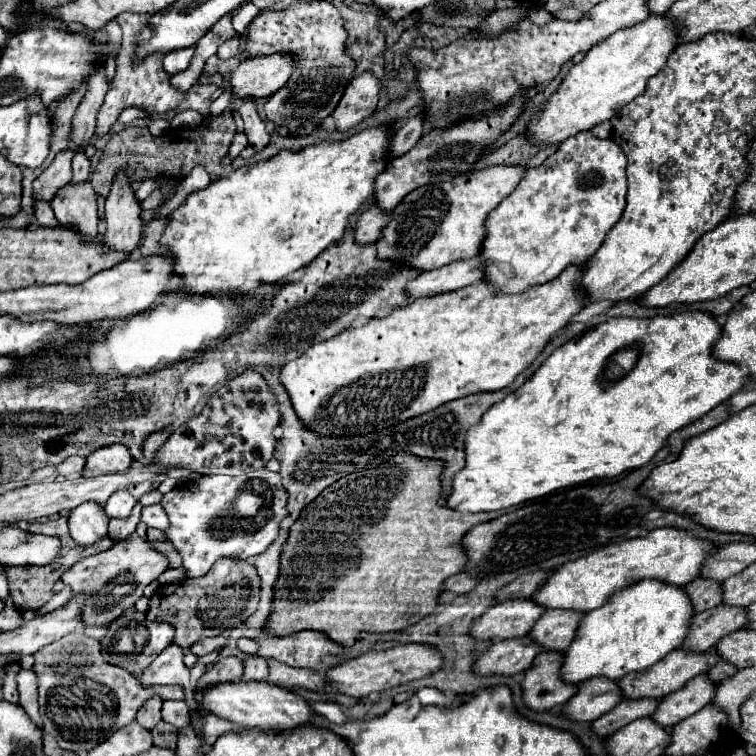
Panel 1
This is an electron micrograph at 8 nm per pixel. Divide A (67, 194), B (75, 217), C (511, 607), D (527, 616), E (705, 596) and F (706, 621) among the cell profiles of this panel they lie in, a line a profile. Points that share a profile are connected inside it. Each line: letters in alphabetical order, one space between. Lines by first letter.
A B
C D
E
F

